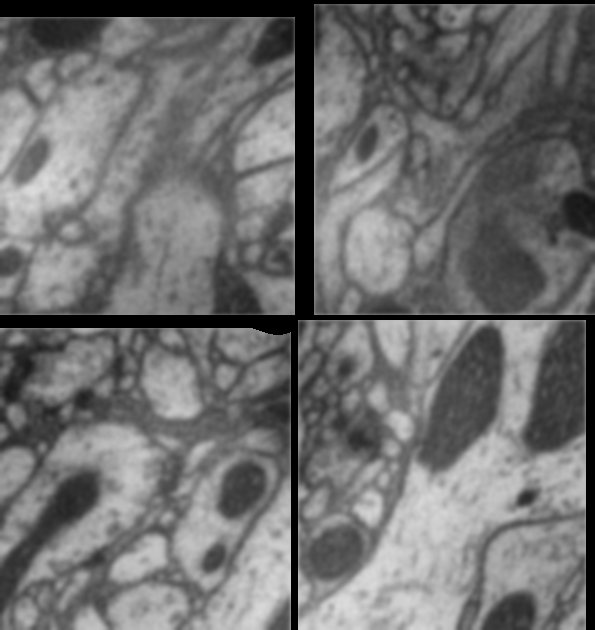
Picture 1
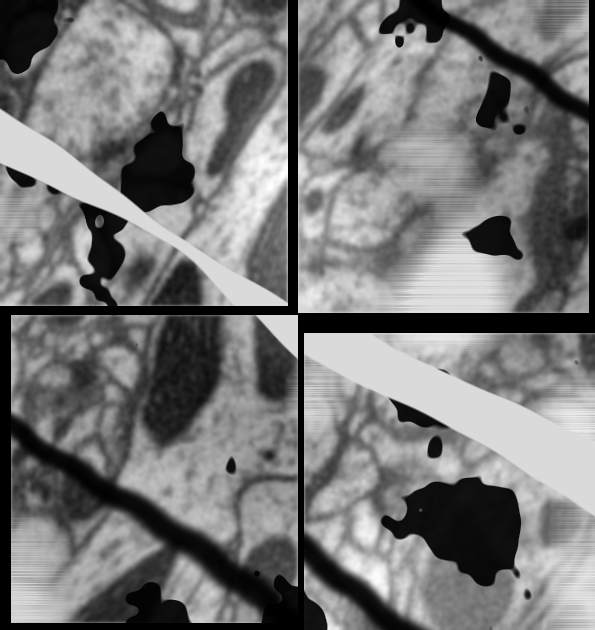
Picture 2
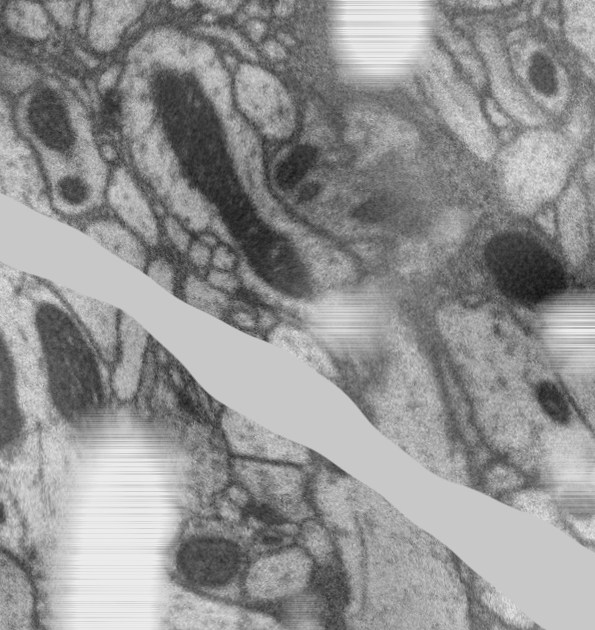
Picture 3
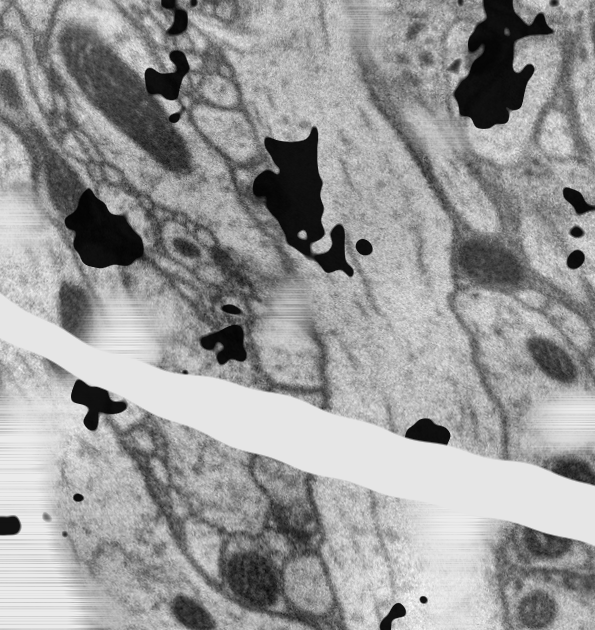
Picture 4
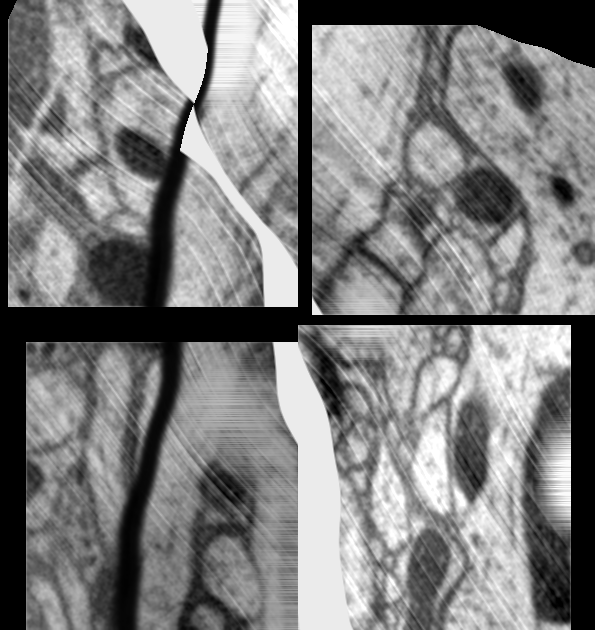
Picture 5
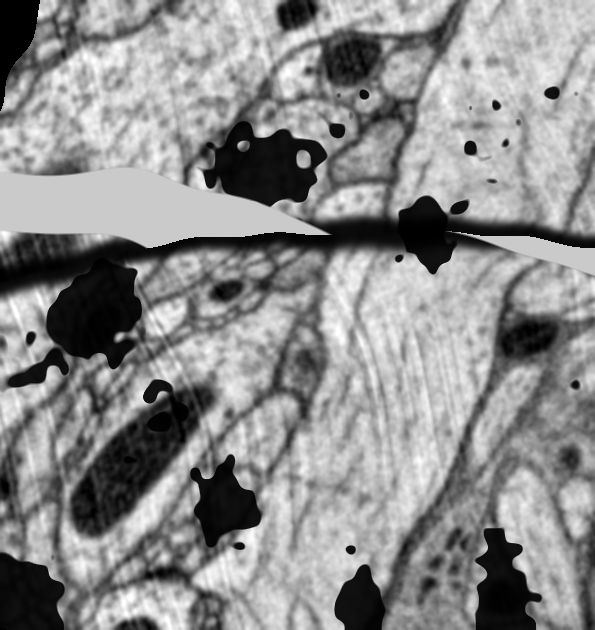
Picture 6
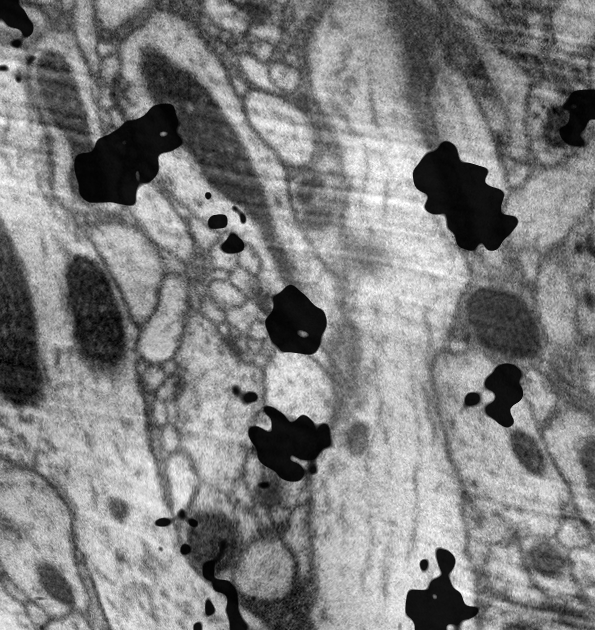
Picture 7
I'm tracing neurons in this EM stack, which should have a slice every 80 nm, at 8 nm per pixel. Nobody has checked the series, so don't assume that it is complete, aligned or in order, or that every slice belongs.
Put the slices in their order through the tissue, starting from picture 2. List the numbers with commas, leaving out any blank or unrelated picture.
2, 1, 3, 7, 5, 4, 6

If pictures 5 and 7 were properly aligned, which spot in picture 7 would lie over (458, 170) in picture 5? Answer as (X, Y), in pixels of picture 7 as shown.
(242, 566)

